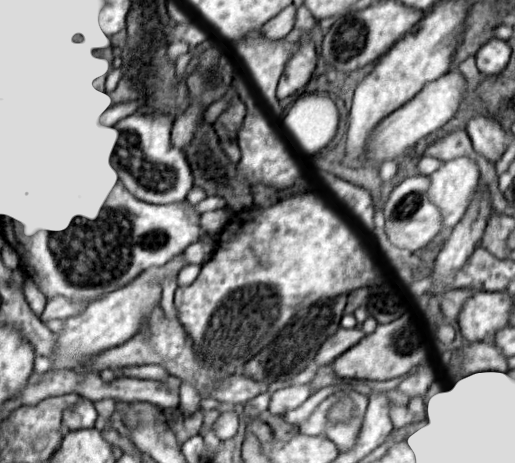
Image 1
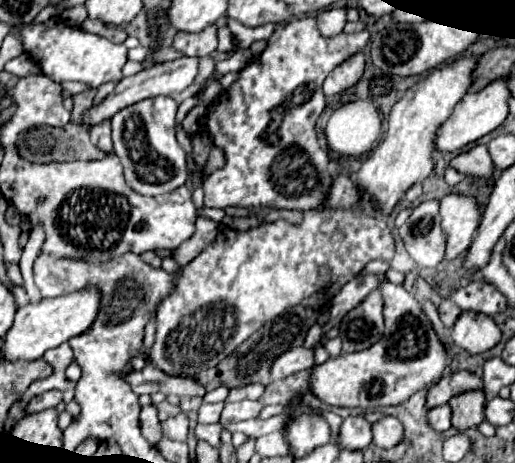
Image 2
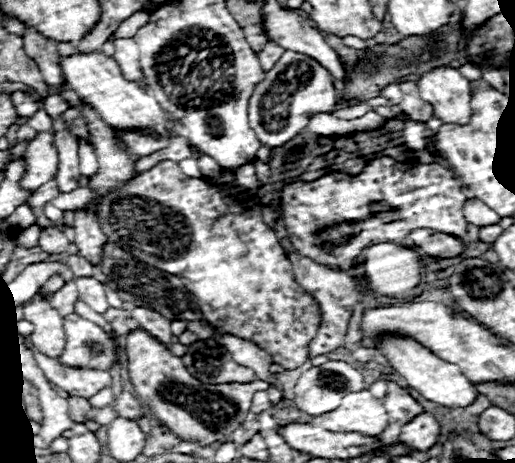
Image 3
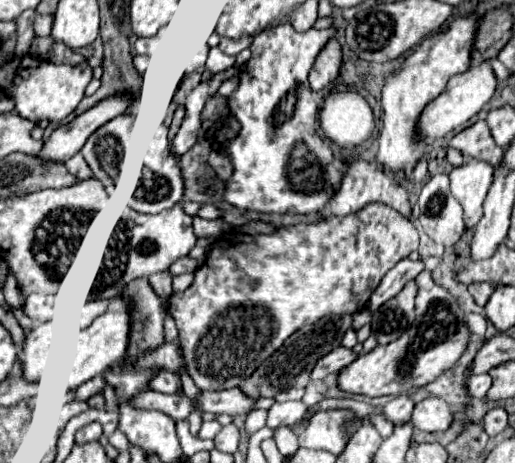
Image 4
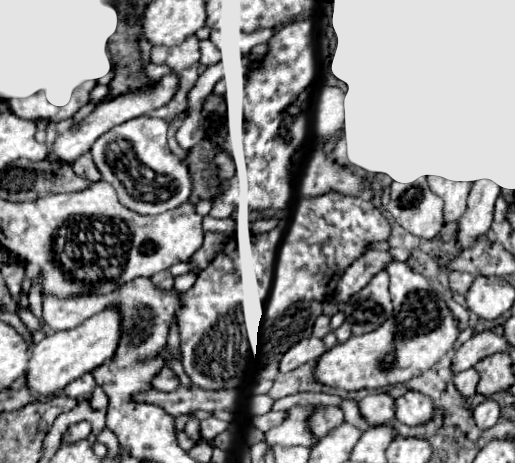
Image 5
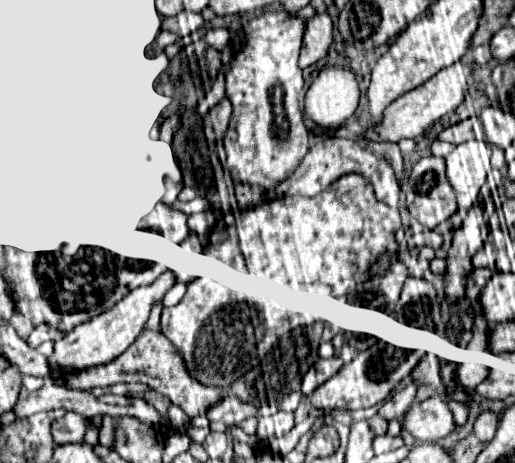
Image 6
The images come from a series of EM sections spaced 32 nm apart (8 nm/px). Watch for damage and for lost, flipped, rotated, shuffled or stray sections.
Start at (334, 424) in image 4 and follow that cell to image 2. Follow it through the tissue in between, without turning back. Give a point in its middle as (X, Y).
(273, 445)

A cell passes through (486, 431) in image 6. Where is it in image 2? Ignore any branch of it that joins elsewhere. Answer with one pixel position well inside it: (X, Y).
(455, 448)

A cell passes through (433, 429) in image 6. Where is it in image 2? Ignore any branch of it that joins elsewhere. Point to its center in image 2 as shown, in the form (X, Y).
(387, 431)

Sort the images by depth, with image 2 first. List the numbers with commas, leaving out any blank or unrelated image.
2, 5, 4, 3, 1, 6

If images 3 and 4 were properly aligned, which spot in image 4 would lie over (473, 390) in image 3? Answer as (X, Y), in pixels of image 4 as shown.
(480, 69)

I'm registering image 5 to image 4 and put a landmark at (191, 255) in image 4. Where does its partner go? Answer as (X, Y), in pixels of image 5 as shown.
(196, 256)

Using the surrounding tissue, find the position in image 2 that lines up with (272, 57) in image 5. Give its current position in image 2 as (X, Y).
(268, 54)

